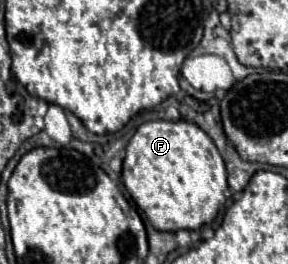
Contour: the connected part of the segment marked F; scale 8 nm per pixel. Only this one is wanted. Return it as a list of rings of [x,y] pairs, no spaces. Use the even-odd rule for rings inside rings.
[[[148,121],[142,123],[132,135],[122,169],[122,181],[134,199],[134,203],[146,213],[150,223],[158,231],[178,231],[178,229],[200,229],[206,223],[212,223],[218,209],[226,203],[226,167],[216,151],[216,145],[208,137],[208,133],[190,121]]]

